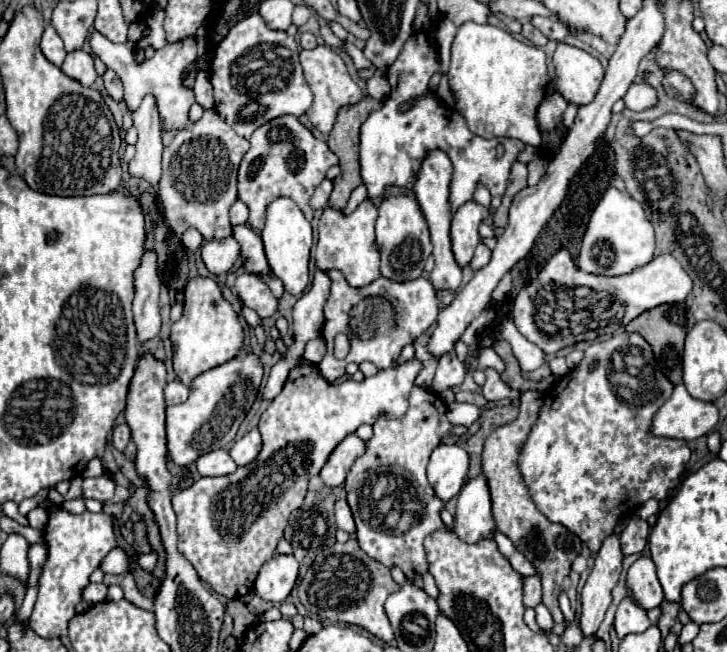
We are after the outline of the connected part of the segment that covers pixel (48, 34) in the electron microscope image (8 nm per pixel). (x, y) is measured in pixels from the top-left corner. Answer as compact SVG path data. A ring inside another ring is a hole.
M47 26L45 32L43 32L41 50L47 56L47 60L51 60L55 66L61 66L63 60L65 60L65 56L67 56L65 46L63 46L63 40L59 38L59 34L51 26Z

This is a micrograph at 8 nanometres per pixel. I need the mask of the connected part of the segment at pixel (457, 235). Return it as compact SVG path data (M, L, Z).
M469 200L453 214L451 220L451 244L455 252L455 260L459 266L467 266L471 262L471 256L481 242L479 226L489 216L489 208Z

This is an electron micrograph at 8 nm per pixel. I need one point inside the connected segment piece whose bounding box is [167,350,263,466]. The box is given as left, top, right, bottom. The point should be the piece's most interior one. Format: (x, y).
(209, 420)

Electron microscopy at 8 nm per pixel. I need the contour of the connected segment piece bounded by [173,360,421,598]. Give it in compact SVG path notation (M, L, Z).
M413 360L401 366L393 366L389 370L381 370L377 376L365 378L365 382L345 380L341 384L329 384L327 380L323 380L317 366L295 366L281 394L261 414L259 432L263 436L263 448L257 456L257 462L239 466L229 476L199 478L193 486L173 494L173 510L177 514L179 534L177 548L193 564L199 578L209 584L217 594L223 594L227 598L243 598L245 594L249 594L261 566L267 560L279 556L277 544L283 538L289 514L301 508L305 500L311 474L319 474L333 450L341 444L341 440L347 434L355 432L361 424L373 424L379 414L387 414L391 418L403 416L407 412L407 398L419 370L419 360Z

